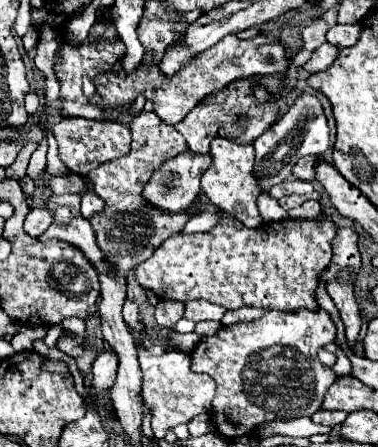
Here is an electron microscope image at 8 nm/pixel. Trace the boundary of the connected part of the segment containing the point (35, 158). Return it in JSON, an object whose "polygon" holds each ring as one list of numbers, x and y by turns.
{"polygon":[[41,126,41,130,43,130,43,142,39,144,38,148,31,155,27,168,27,175,34,181,43,177,47,161,47,132,45,132,43,126]]}

